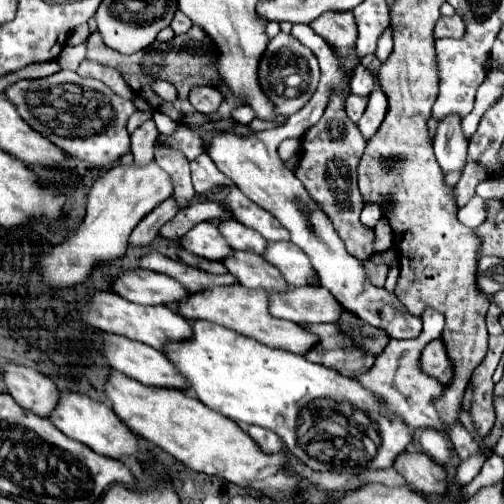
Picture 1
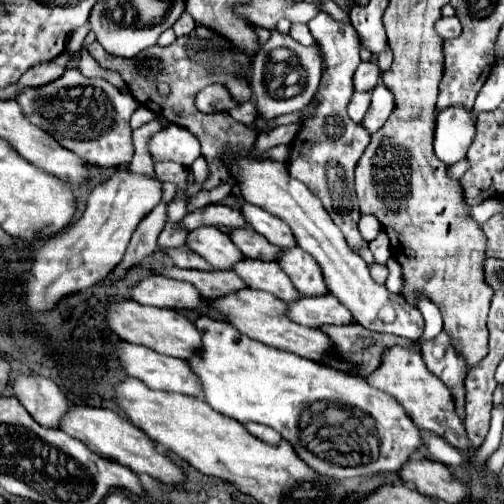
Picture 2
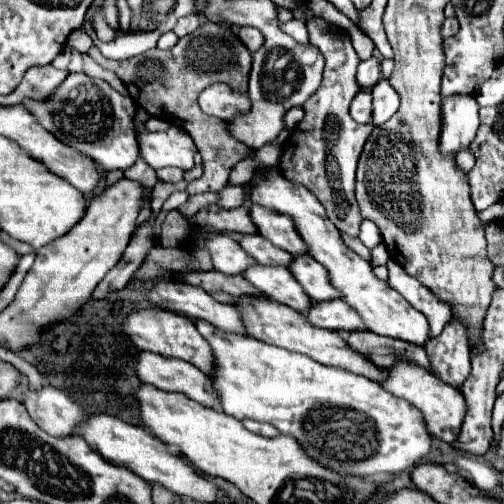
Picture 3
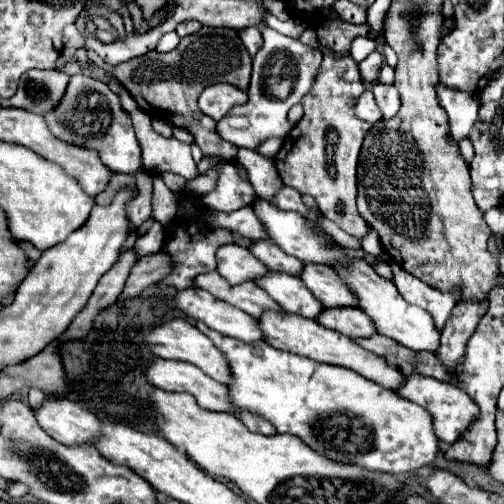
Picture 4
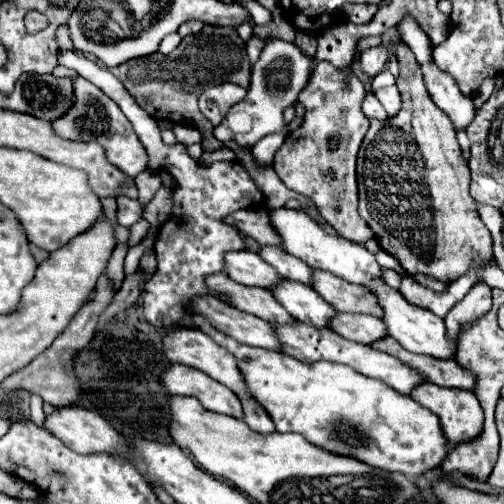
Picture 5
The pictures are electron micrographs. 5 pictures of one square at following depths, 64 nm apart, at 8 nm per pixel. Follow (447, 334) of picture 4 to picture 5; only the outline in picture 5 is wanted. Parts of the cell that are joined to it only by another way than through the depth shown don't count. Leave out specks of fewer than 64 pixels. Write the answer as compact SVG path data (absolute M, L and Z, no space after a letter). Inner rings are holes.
M478 282L444 318L446 328L448 328L448 336L458 338L460 326L464 322L472 322L480 316L484 316L490 306L492 306L492 296L490 296L490 286L484 282Z

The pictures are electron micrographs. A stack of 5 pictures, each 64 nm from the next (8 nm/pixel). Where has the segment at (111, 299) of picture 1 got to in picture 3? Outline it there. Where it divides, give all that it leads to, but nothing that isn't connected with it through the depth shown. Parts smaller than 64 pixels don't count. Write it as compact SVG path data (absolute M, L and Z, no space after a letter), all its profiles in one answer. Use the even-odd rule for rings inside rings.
M166 310L134 312L128 316L128 320L124 320L124 330L140 350L154 352L154 354L160 354L166 358L182 358L182 360L194 364L196 368L200 368L208 376L214 372L214 356L212 356L210 344L206 342L204 336L200 336L194 322L182 314L174 314L174 312L166 312Z

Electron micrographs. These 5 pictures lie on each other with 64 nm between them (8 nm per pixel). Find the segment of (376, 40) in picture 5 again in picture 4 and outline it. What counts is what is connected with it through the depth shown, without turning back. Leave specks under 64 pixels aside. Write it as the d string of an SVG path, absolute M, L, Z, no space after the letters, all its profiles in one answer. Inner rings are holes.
M358 37L352 41L350 54L356 63L360 63L370 52L377 47L375 39L369 37Z

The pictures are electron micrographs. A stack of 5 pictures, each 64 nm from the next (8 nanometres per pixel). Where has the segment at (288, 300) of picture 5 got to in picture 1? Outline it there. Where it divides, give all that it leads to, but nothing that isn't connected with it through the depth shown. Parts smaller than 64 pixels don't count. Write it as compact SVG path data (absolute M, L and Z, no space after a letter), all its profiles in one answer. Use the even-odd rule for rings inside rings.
M236 250L234 256L224 260L224 266L246 288L276 288L276 292L284 292L284 288L288 288L288 282L280 276L280 270L254 252Z

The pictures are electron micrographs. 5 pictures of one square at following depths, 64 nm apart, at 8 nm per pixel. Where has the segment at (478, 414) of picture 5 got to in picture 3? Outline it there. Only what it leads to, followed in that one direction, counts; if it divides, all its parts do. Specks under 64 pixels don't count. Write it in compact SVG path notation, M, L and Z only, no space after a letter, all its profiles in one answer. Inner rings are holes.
M398 362L396 366L388 368L388 372L390 372L388 380L382 382L382 388L392 392L394 396L404 398L410 404L414 404L424 414L428 432L432 436L436 436L448 444L456 442L460 428L462 428L462 422L464 422L464 416L466 416L466 400L464 400L462 392L456 390L454 386L442 382L438 376L434 376L434 374L426 372L424 368L410 364L410 362Z

